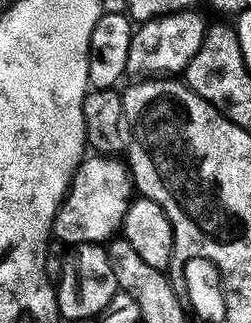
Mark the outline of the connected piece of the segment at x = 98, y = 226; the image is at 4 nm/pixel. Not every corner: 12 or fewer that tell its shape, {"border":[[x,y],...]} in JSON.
{"border":[[87,156],[54,217],[66,247],[109,242],[131,200],[129,168]]}

